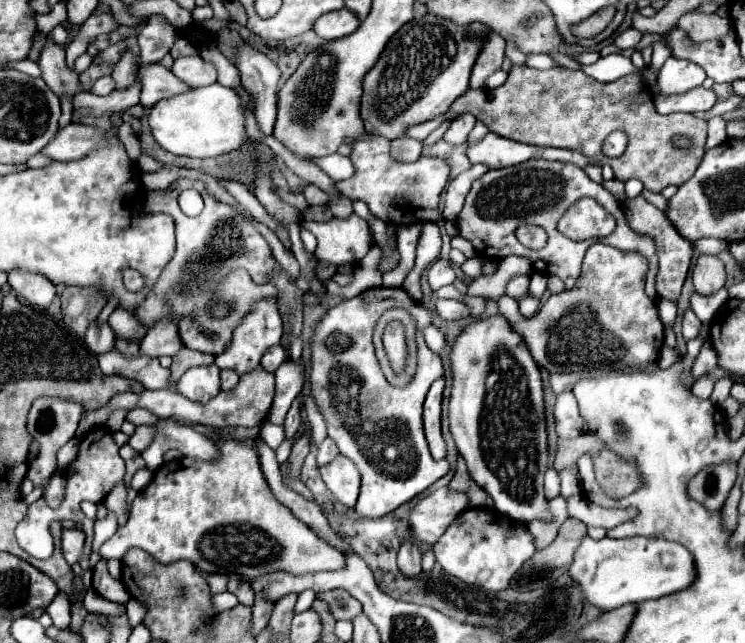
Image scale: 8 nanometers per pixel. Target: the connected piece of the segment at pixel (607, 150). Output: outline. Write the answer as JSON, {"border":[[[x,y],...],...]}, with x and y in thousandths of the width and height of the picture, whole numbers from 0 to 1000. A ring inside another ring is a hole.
{"border":[[[824,204],[824,207],[819,207],[819,210],[813,213],[813,219],[811,219],[808,227],[808,238],[816,241],[816,244],[830,244],[830,241],[838,238],[840,222],[843,222],[840,210],[838,210],[835,204]]]}

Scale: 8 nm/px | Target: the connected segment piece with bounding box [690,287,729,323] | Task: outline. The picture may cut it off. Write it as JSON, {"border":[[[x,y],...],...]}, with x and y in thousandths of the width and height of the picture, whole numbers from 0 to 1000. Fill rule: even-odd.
{"border":[[[974,446],[949,462],[932,454],[926,463],[926,474],[942,501],[953,502],[952,499],[958,495],[958,490],[964,487],[964,481],[974,471],[977,463],[977,449]]]}

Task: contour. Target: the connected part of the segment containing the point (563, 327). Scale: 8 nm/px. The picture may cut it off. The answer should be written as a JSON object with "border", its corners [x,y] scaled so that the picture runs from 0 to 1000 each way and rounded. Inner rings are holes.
{"border":[[[797,378],[784,400],[781,428],[770,449],[741,459],[730,477],[711,496],[701,493],[693,465],[674,459],[666,471],[671,487],[687,499],[690,512],[703,524],[717,561],[736,580],[765,577],[797,577],[797,574],[838,574],[838,571],[870,571],[883,558],[891,537],[891,505],[883,493],[881,471],[864,456],[864,431],[870,425],[870,406],[859,393],[832,390],[808,378]]]}

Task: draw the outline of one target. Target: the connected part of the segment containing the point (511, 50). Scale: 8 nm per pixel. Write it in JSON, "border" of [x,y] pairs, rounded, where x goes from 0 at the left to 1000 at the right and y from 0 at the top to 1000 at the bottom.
{"border":[[[679,65],[678,86],[685,92],[687,100],[705,101],[706,87],[701,82],[689,65]]]}

